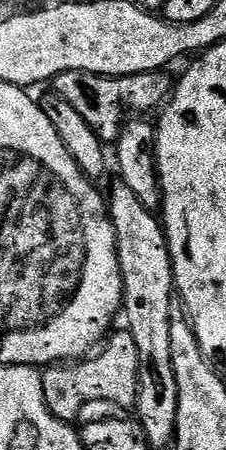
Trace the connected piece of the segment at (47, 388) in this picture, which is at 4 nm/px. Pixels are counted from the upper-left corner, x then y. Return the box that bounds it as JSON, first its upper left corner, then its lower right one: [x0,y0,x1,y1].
[42,332,139,422]

